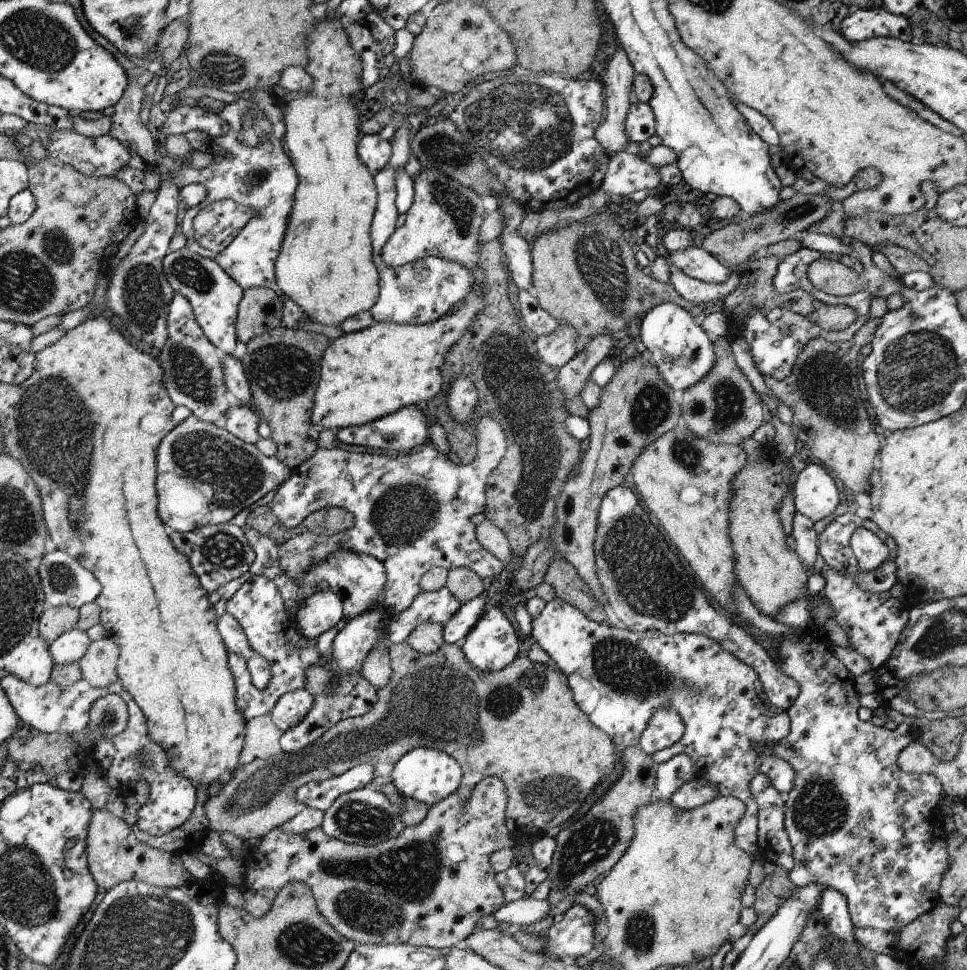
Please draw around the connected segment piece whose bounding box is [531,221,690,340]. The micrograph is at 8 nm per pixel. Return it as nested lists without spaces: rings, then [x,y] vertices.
[[[578,221],[564,228],[550,230],[533,243],[531,258],[533,293],[540,307],[544,308],[559,323],[570,324],[572,328],[576,328],[582,340],[592,340],[594,336],[604,334],[604,332],[612,335],[624,330],[630,326],[634,318],[642,319],[643,312],[648,313],[660,304],[673,303],[686,310],[690,306],[690,302],[686,302],[670,283],[658,282],[636,268],[634,250],[624,240],[622,226],[616,222],[600,224],[598,228],[594,228],[594,226],[586,226]]]

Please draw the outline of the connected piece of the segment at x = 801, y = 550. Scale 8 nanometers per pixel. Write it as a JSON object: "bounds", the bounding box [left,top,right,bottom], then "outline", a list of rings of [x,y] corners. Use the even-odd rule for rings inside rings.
{"bounds":[792,512,819,570],"outline":[[[800,512],[794,514],[794,522],[792,524],[792,536],[796,541],[796,554],[802,560],[804,568],[808,570],[814,569],[814,562],[818,558],[819,550],[816,547],[816,539],[818,538],[814,523],[810,518],[803,516]]]}

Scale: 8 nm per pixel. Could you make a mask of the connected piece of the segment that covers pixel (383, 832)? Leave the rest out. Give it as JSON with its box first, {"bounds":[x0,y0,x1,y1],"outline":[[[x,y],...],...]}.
{"bounds":[321,785,405,845],"outline":[[[371,785],[357,789],[336,798],[336,802],[326,810],[321,828],[329,836],[337,838],[344,843],[358,845],[376,845],[398,838],[398,834],[405,830],[402,818],[398,814],[399,808],[392,805],[388,797],[382,792],[375,792]]]}

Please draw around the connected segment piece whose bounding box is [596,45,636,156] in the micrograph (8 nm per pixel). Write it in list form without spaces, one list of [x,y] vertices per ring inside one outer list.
[[[618,45],[618,52],[606,64],[606,73],[600,77],[604,86],[605,121],[598,128],[596,138],[608,156],[624,151],[626,142],[631,142],[624,130],[626,114],[630,110],[630,92],[632,92],[635,70],[626,56],[624,48]]]

